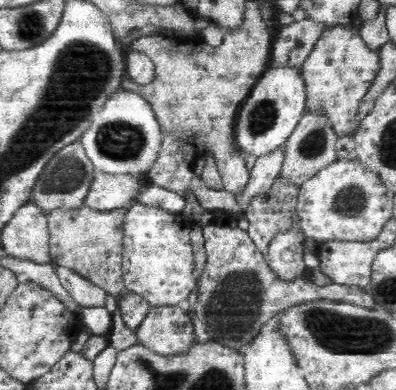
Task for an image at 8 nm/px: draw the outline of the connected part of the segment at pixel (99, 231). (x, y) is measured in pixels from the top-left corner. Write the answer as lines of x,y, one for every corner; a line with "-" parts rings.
82,205
77,209
51,210
47,216
51,260
57,266
72,269
92,281
92,284
102,288
109,296
120,296
125,291
123,226
126,217
126,207
100,211

